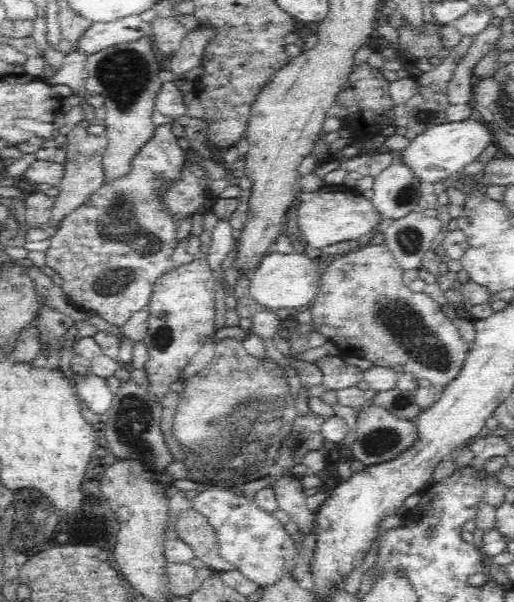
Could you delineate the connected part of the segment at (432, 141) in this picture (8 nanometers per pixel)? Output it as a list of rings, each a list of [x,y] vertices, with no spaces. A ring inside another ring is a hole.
[[[478,115],[460,121],[446,122],[434,125],[430,129],[420,133],[412,139],[412,145],[408,145],[402,151],[402,160],[405,167],[418,175],[420,181],[436,184],[450,175],[462,170],[482,155],[486,147],[495,143],[494,132]]]

